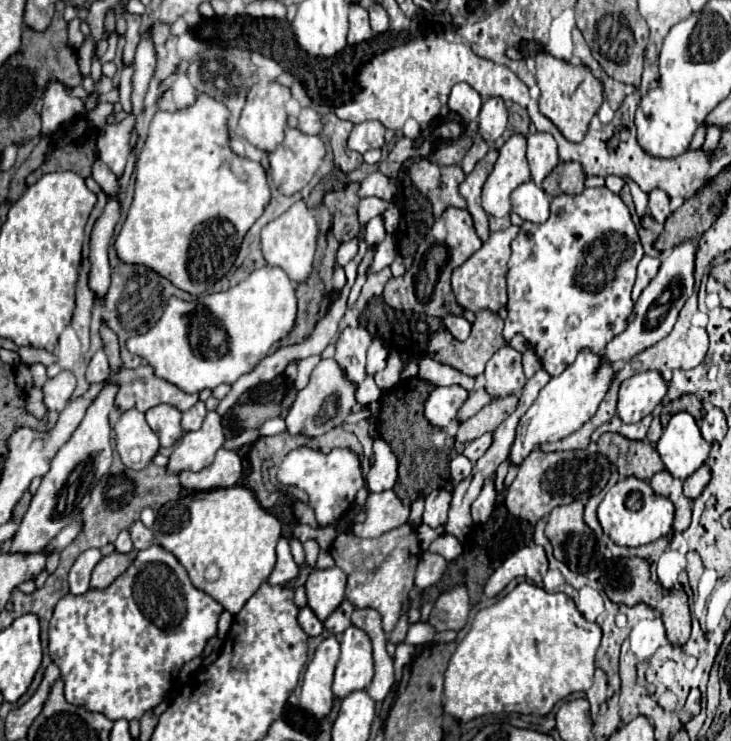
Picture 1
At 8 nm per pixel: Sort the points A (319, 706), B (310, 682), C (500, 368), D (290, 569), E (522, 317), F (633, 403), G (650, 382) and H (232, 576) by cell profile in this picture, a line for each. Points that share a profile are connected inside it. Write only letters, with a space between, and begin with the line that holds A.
A B
C
D
E
F G
H

